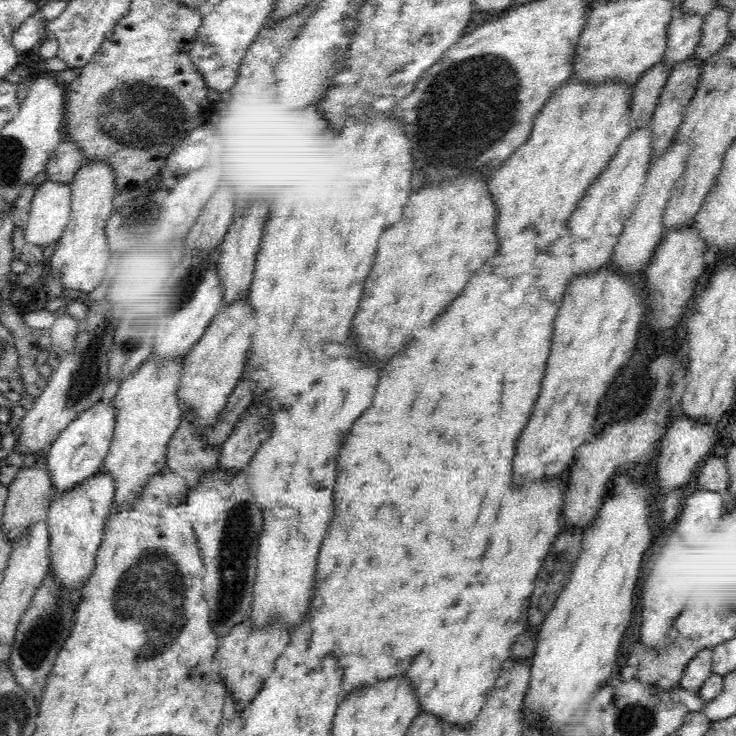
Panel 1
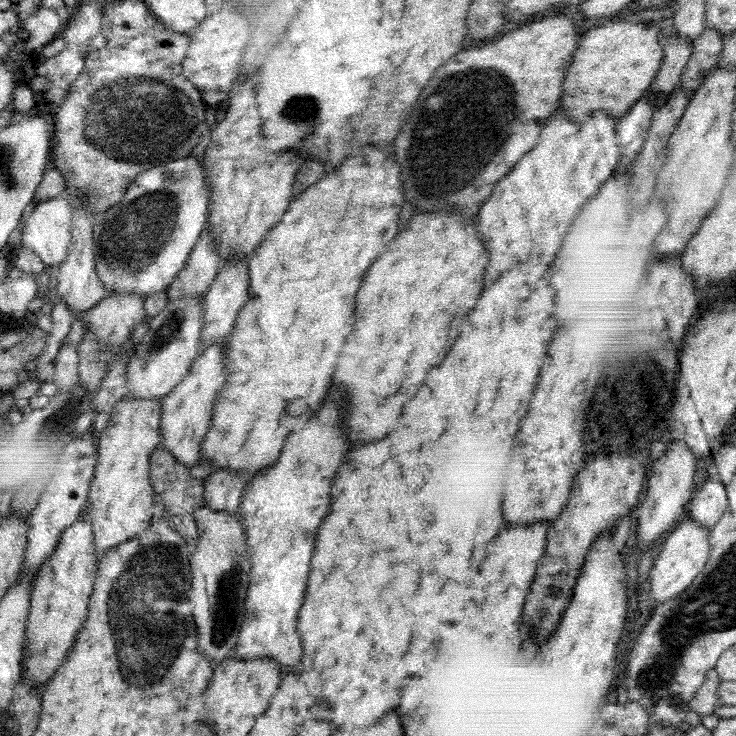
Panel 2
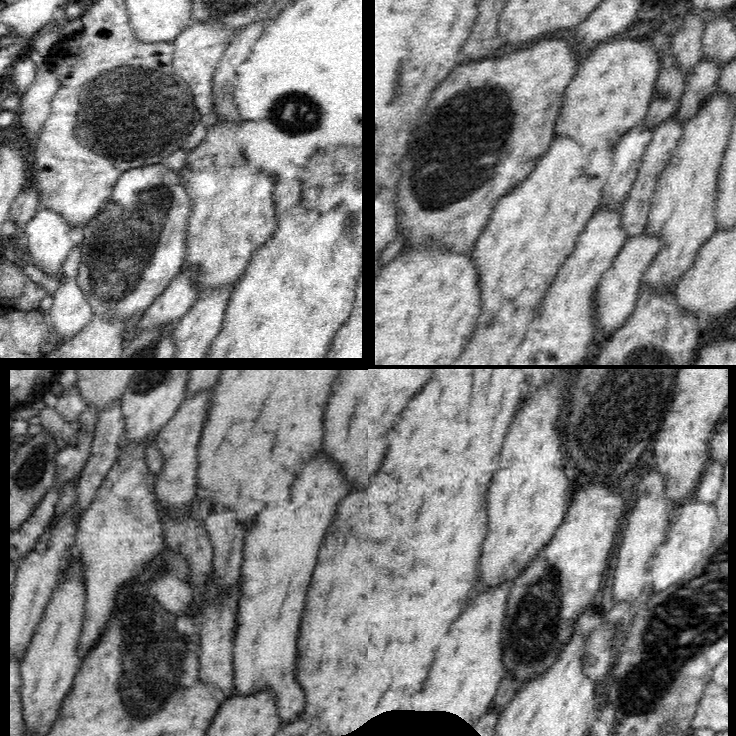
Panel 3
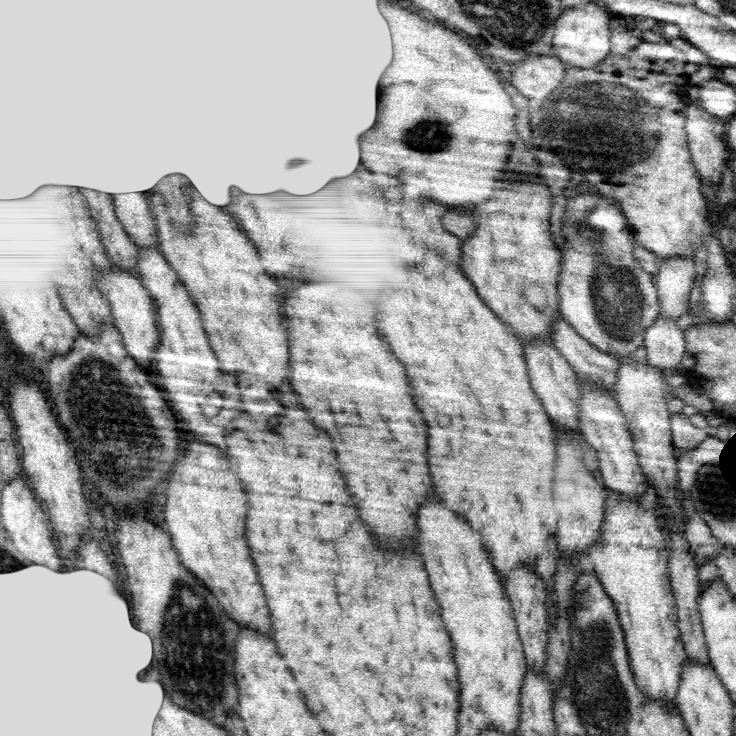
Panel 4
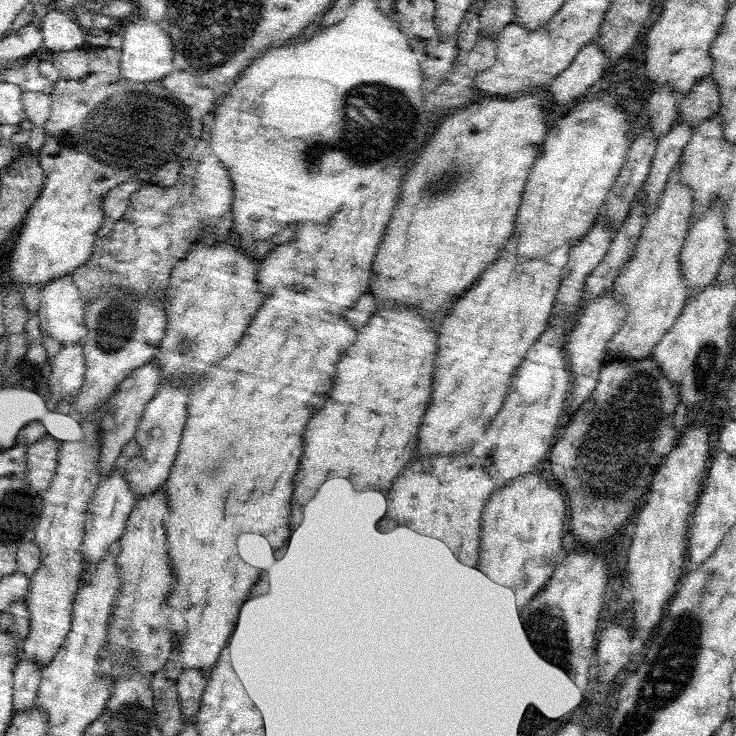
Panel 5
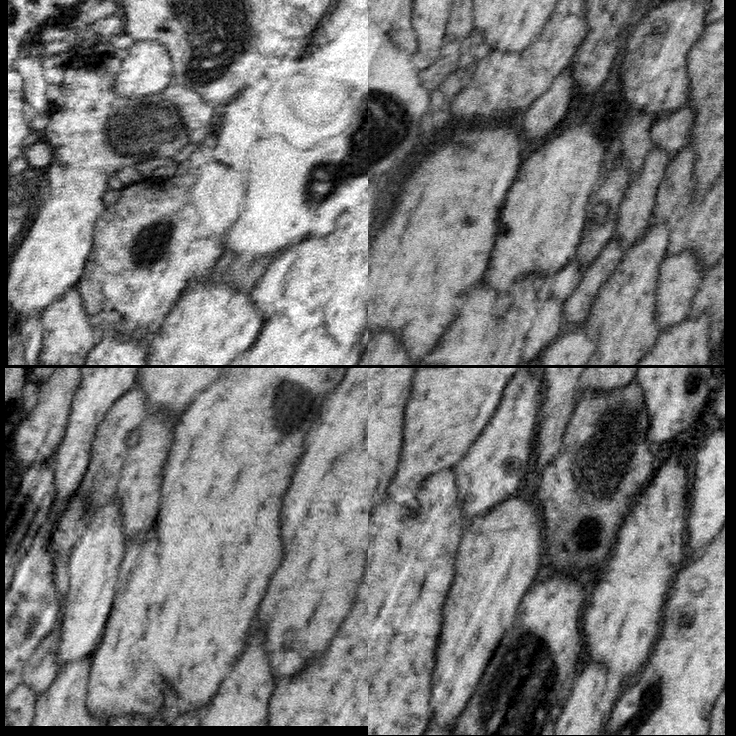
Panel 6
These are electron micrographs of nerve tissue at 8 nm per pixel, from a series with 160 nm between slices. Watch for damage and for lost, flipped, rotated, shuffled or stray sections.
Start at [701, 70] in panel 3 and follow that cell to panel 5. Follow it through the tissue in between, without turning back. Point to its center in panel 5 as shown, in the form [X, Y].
[668, 157]

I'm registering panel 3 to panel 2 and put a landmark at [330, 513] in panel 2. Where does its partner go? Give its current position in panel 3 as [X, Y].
[340, 514]

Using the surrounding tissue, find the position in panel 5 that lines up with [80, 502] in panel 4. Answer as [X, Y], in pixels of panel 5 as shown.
[655, 502]

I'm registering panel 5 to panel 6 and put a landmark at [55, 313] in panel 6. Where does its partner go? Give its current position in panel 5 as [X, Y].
[47, 316]

